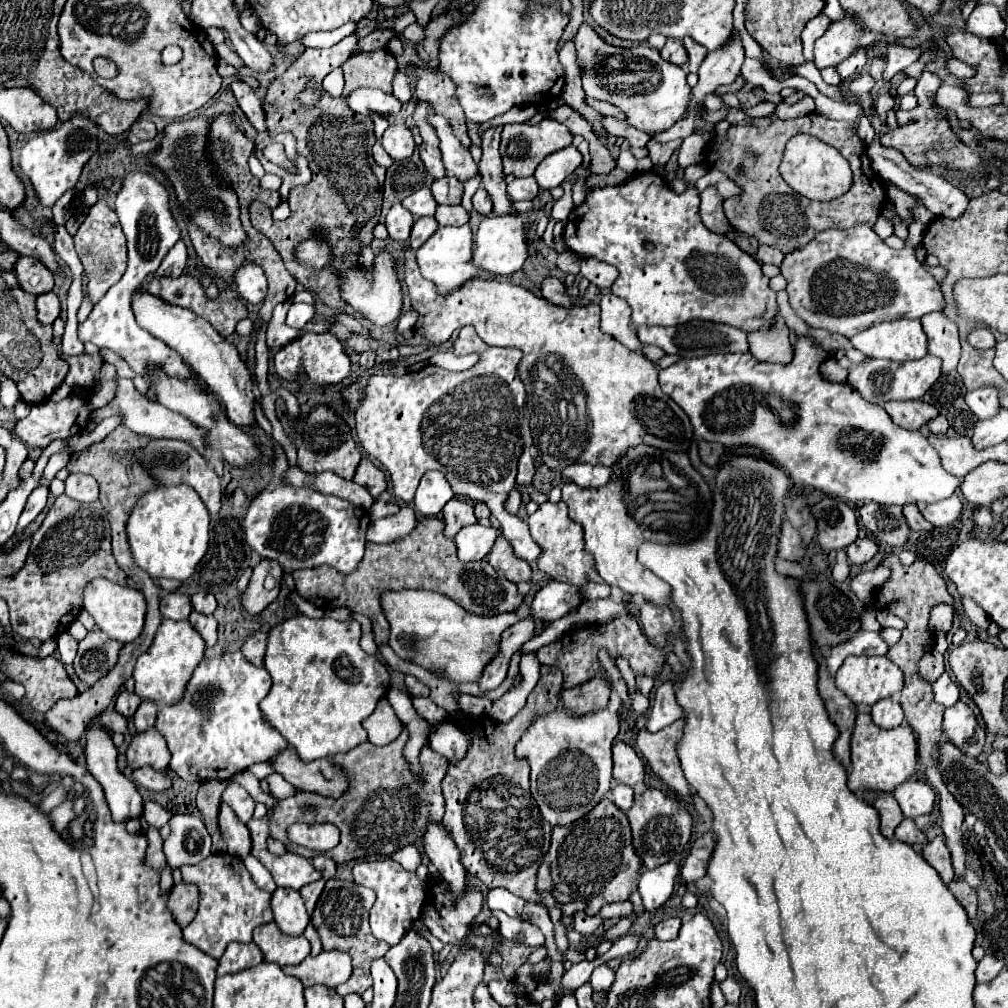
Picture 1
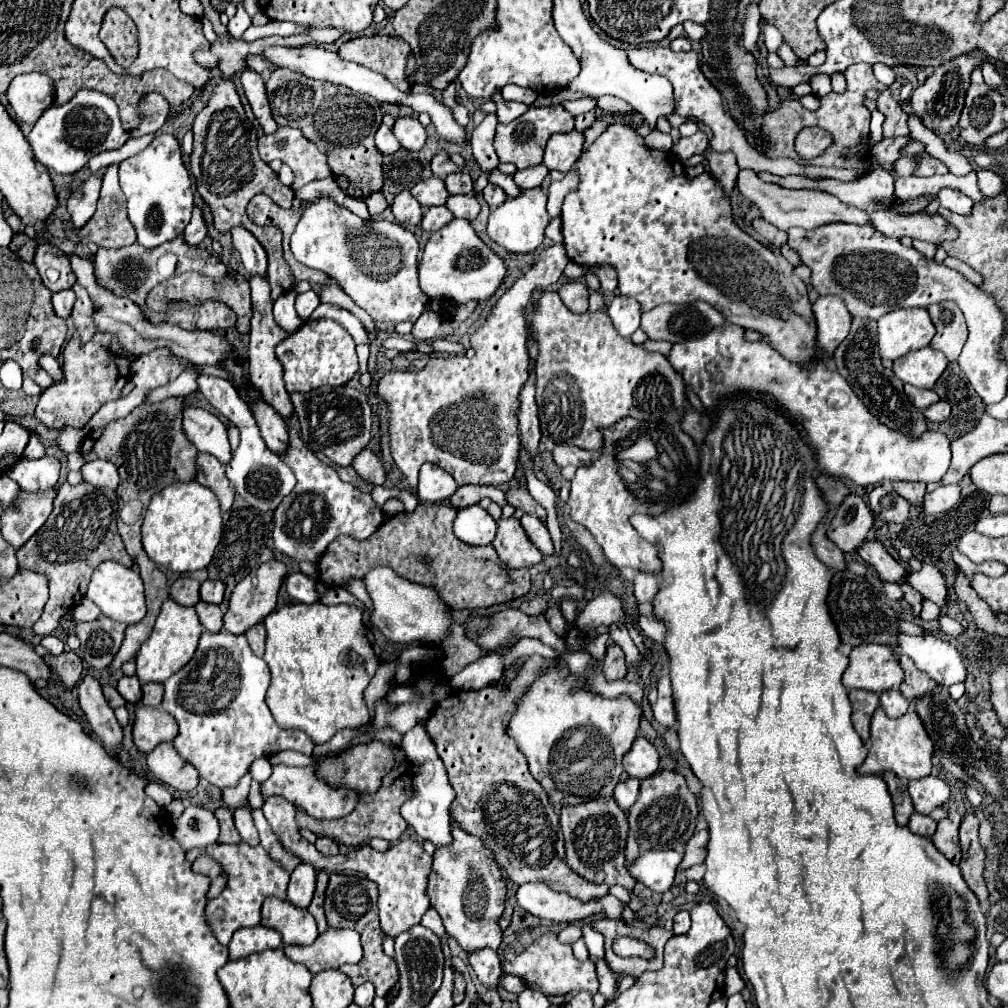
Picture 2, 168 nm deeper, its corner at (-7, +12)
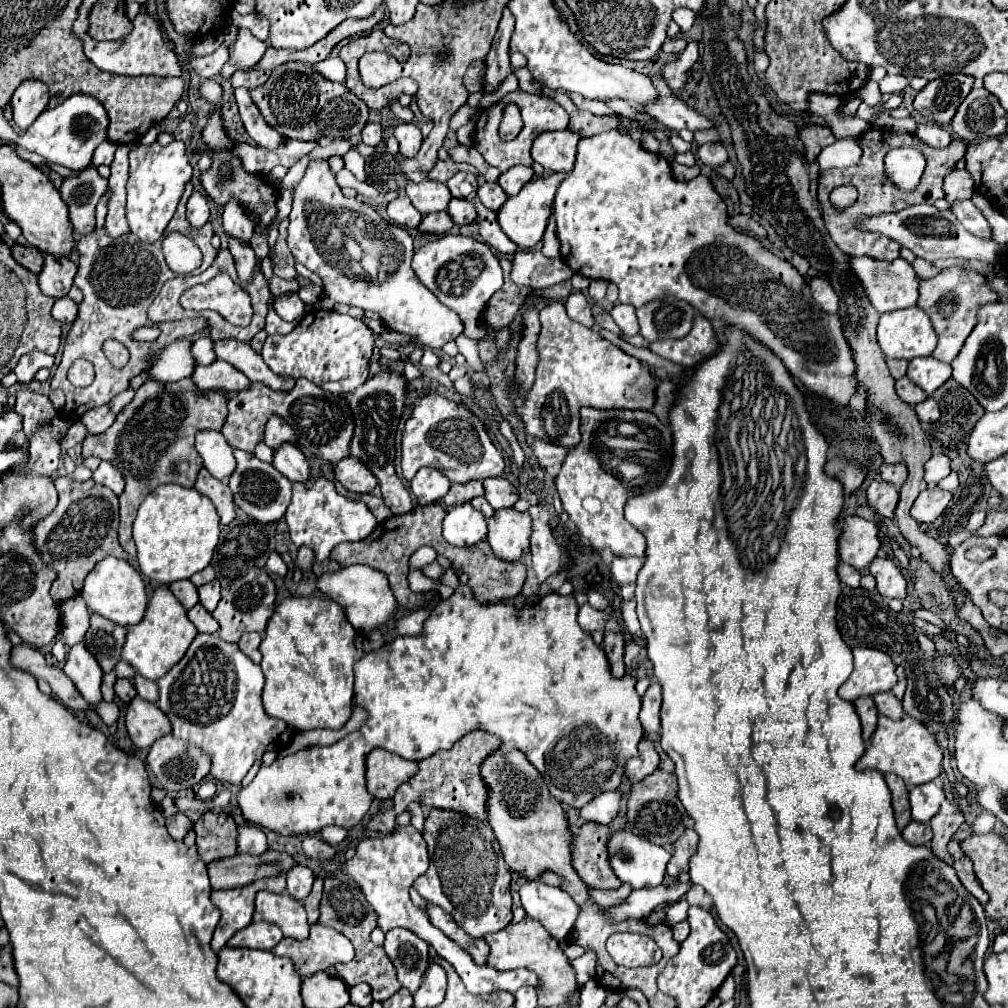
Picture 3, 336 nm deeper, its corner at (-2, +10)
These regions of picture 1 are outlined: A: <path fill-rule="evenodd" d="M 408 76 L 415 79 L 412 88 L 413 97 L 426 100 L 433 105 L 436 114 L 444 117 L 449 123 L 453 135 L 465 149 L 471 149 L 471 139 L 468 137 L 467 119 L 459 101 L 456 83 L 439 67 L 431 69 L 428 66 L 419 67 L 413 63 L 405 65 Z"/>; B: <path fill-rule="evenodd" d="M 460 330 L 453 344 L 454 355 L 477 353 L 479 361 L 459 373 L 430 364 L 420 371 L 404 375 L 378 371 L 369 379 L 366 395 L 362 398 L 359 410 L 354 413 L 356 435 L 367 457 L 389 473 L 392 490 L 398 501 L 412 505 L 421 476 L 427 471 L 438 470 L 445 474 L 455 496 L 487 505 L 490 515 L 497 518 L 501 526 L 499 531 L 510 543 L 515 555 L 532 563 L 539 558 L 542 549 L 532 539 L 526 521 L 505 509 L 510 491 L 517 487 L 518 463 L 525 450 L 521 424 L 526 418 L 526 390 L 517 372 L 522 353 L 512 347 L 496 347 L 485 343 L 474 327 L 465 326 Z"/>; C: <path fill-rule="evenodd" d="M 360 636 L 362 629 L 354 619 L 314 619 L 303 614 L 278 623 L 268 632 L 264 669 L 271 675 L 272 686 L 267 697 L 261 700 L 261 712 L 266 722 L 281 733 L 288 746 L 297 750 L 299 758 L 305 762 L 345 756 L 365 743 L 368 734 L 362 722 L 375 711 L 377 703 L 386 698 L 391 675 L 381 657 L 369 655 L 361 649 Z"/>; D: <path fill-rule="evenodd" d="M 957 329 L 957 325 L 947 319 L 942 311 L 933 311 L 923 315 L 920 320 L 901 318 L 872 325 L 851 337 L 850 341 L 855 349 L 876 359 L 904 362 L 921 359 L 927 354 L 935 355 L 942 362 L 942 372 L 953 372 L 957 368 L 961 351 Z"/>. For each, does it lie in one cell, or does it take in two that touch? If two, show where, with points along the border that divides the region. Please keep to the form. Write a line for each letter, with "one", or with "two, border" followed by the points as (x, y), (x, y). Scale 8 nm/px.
A: one
B: one
C: one
D: two, border (920, 320), (920, 325), (927, 338), (928, 353)

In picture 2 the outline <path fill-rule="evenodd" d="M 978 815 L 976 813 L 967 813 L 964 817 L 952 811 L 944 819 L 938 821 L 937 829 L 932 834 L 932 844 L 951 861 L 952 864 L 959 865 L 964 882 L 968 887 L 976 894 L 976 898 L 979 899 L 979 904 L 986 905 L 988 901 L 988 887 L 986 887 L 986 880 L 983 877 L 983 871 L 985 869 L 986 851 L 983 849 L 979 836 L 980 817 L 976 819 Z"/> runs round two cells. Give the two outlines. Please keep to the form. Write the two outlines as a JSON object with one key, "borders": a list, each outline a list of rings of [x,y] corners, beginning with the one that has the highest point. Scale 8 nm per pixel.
{"borders":[[[[952,811],[944,819],[938,821],[937,829],[932,834],[932,844],[951,861],[959,865],[962,860],[962,852],[959,846],[959,830],[963,821],[962,815]]],[[[967,813],[959,830],[959,846],[962,852],[961,869],[964,882],[976,894],[979,904],[986,905],[988,901],[988,887],[983,877],[985,869],[986,851],[983,849],[979,836],[980,817],[976,813]]]]}

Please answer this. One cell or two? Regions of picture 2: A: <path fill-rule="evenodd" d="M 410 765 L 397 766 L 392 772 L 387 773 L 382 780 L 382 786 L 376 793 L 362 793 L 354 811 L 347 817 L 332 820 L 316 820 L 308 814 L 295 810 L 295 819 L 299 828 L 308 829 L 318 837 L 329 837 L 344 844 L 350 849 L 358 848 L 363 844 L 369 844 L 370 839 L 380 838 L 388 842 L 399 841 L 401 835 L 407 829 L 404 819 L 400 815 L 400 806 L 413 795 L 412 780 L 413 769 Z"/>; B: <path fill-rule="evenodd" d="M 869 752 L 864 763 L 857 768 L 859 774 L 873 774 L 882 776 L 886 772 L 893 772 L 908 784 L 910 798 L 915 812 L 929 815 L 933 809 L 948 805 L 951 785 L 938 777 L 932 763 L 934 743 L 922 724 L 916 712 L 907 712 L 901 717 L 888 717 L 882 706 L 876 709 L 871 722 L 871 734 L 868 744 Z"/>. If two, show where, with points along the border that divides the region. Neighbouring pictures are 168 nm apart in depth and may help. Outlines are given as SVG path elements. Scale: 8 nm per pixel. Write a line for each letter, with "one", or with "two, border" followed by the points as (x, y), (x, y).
A: one
B: two, border (934, 772), (920, 778), (907, 782)

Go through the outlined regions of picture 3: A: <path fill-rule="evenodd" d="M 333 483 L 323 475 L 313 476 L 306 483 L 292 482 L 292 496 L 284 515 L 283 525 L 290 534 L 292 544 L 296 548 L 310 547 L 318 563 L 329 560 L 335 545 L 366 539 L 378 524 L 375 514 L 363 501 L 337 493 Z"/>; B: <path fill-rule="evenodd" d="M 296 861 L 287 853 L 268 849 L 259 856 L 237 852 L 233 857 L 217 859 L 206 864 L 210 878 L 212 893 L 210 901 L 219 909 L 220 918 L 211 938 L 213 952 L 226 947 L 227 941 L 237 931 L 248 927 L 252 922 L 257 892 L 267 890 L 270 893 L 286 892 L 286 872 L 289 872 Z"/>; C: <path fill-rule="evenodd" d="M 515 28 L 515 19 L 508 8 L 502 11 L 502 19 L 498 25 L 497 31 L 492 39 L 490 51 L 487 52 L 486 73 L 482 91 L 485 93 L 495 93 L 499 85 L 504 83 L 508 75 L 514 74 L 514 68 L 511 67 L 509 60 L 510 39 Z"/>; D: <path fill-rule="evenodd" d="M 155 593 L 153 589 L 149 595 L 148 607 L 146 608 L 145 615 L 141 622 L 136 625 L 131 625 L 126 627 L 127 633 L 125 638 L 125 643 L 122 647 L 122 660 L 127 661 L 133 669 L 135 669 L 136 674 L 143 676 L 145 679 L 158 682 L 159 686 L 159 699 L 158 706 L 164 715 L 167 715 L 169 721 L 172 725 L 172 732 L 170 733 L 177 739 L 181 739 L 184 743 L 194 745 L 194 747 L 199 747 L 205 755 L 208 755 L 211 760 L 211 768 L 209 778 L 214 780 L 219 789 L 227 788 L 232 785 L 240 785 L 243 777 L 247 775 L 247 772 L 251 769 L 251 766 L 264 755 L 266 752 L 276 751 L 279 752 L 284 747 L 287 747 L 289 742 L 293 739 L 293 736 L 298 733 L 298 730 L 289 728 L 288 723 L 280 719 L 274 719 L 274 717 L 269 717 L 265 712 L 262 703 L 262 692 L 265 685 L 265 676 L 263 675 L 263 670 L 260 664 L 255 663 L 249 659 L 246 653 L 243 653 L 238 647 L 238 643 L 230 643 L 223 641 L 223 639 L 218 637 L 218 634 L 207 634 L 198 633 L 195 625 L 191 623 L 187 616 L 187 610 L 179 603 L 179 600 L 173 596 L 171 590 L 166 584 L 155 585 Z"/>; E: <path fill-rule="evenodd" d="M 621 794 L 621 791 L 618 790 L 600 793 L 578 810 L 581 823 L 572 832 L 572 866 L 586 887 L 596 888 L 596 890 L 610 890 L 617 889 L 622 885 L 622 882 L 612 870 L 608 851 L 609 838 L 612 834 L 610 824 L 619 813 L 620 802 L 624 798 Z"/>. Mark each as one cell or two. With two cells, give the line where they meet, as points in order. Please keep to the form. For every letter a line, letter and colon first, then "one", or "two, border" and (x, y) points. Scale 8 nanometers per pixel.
A: one
B: two, border (285, 872), (280, 870), (275, 874), (252, 880), (242, 886), (212, 890)
C: one
D: two, border (198, 633), (192, 639), (180, 659), (158, 681)
E: two, border (581, 822), (593, 821), (609, 826)

